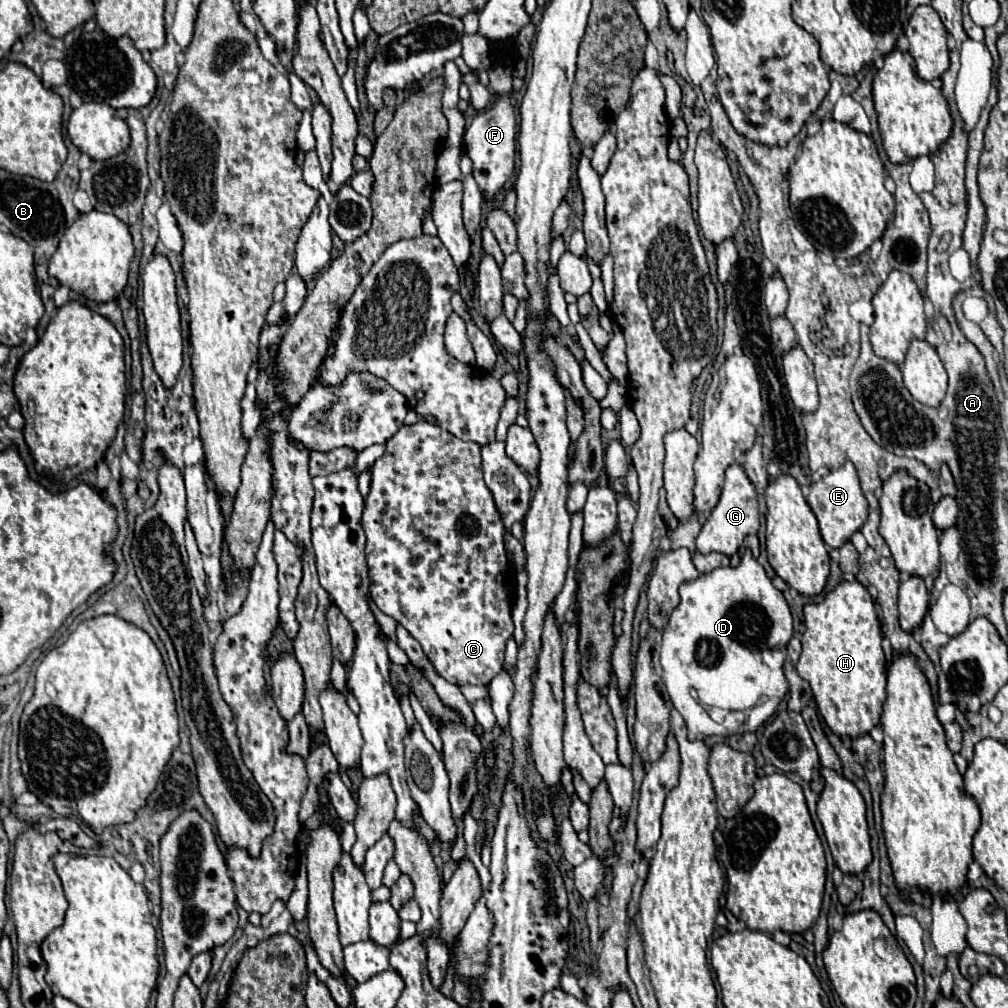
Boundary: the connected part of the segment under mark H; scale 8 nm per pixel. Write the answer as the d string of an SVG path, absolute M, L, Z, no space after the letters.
M841 581L821 603L805 605L803 613L805 633L797 673L811 685L817 709L837 737L867 735L879 725L887 699L885 655L875 601L861 583Z

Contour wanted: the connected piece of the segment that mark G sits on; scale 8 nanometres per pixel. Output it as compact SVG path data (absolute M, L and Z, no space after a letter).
M733 463L725 471L725 483L723 483L721 497L719 497L715 509L711 511L711 515L707 517L701 533L697 535L697 551L699 553L719 551L719 553L725 553L725 555L731 557L733 553L737 553L743 539L747 535L755 535L757 529L759 529L757 489L751 483L751 479L745 475L743 467L739 463Z

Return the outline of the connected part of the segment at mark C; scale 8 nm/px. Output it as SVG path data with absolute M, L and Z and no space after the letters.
M419 419L413 425L403 425L387 443L385 453L371 465L371 491L365 501L365 511L361 519L361 527L367 535L365 557L369 565L369 581L371 581L371 597L377 607L401 623L413 639L417 639L423 647L423 653L433 663L437 673L449 683L471 683L471 685L487 685L497 673L503 671L505 661L505 645L513 637L513 619L511 619L511 601L515 593L515 571L509 563L505 551L505 527L501 523L499 511L495 507L493 495L483 481L481 469L481 447L475 441L463 441L439 425L429 425Z

